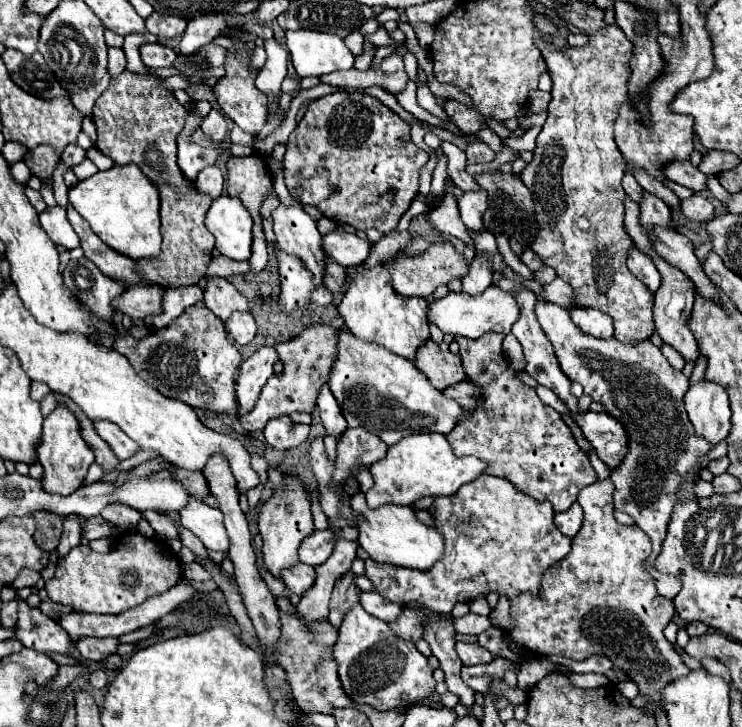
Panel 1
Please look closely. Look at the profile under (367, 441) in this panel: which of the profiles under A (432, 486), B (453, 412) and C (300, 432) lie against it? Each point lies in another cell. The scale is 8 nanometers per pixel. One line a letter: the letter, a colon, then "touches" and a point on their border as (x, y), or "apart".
A: touches (381, 458)
B: touches (371, 433)
C: apart

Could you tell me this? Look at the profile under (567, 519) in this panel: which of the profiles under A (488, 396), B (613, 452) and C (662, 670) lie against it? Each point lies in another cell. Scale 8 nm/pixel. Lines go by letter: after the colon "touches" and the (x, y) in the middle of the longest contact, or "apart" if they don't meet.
A: touches (566, 509)
B: apart
C: touches (582, 519)

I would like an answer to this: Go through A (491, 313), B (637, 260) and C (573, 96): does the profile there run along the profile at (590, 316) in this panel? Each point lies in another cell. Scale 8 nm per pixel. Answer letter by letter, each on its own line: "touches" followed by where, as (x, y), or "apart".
A: apart
B: apart
C: touches (601, 311)

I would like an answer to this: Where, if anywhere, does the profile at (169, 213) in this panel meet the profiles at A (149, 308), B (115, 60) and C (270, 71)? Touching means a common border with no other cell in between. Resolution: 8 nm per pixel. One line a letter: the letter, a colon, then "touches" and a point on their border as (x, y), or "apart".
A: touches (158, 285)
B: touches (118, 75)
C: apart

